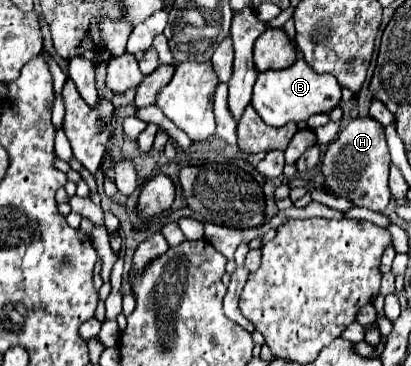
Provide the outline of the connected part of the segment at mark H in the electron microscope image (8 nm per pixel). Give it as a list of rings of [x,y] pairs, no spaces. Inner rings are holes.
[[[356,117],[352,119],[340,133],[338,139],[332,141],[322,157],[324,183],[336,195],[350,197],[354,205],[368,207],[372,211],[384,211],[390,201],[388,189],[388,171],[390,171],[390,155],[384,137],[384,127],[372,117]]]

